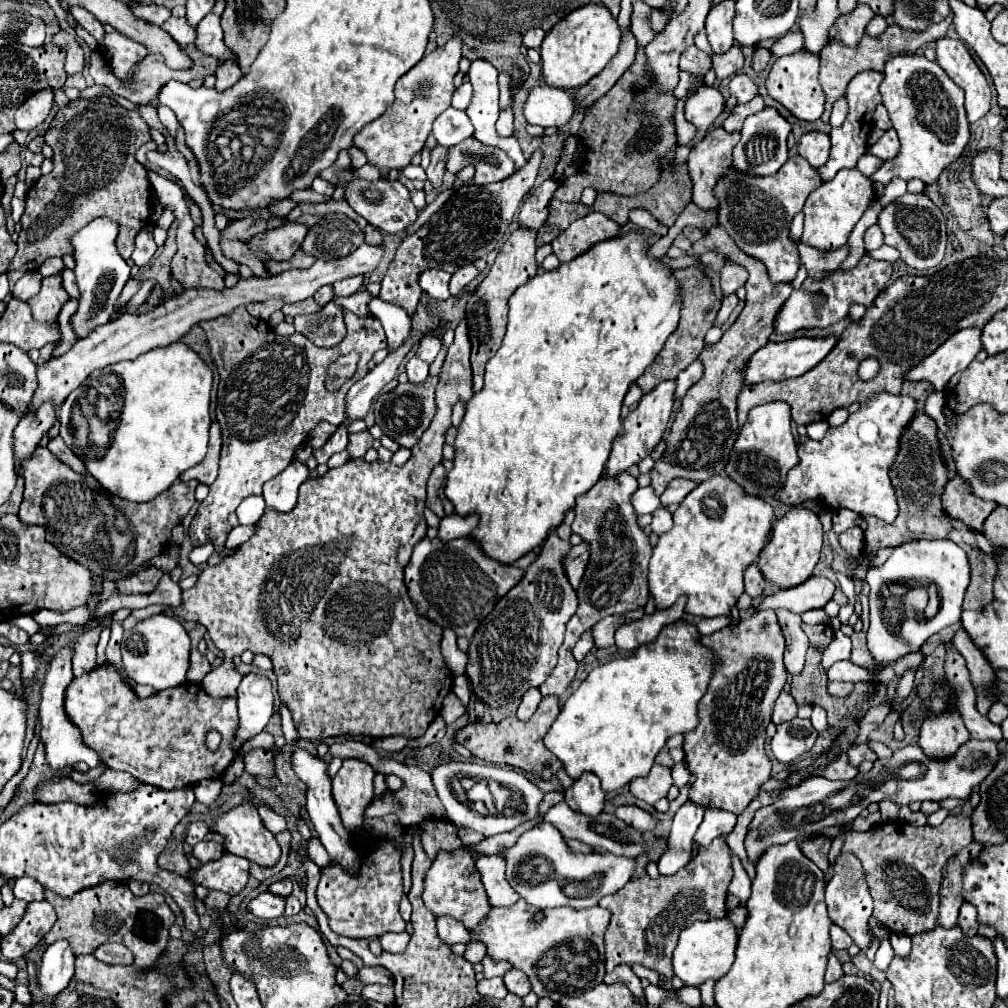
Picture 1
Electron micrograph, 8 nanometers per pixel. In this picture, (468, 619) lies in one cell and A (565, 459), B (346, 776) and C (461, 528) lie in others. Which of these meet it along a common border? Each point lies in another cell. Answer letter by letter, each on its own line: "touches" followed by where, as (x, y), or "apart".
A: touches (486, 555)
B: apart
C: touches (452, 539)

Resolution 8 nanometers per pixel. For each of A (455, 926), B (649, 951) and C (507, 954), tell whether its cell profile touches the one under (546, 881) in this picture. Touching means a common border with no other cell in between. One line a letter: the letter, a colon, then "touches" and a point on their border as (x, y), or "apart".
A: apart
B: touches (613, 892)
C: touches (556, 907)

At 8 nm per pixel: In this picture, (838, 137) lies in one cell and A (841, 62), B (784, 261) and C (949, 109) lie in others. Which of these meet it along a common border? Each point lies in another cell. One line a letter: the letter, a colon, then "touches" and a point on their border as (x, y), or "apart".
A: touches (857, 74)
B: touches (820, 175)
C: touches (878, 88)

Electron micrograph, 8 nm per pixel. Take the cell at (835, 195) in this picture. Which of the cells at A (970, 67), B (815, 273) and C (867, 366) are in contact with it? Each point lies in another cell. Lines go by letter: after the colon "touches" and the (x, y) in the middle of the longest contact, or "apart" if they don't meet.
A: apart
B: touches (821, 249)
C: apart

